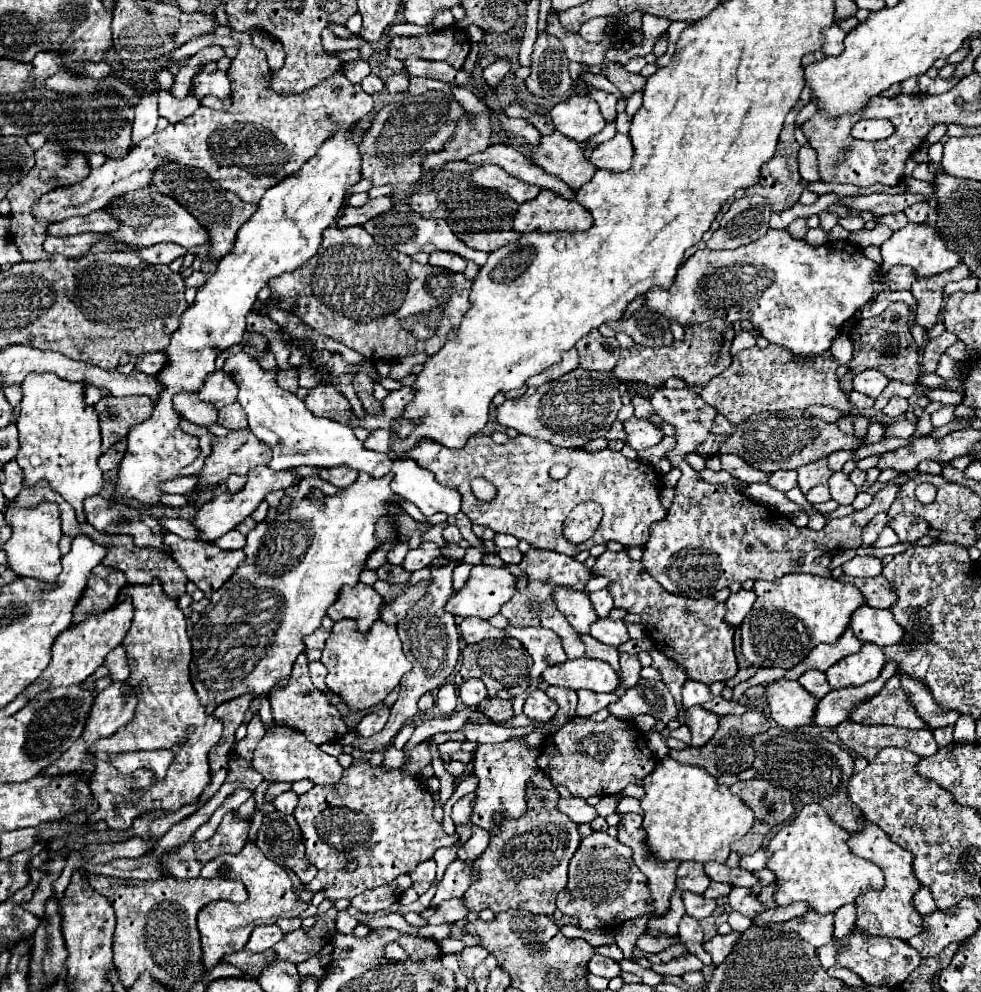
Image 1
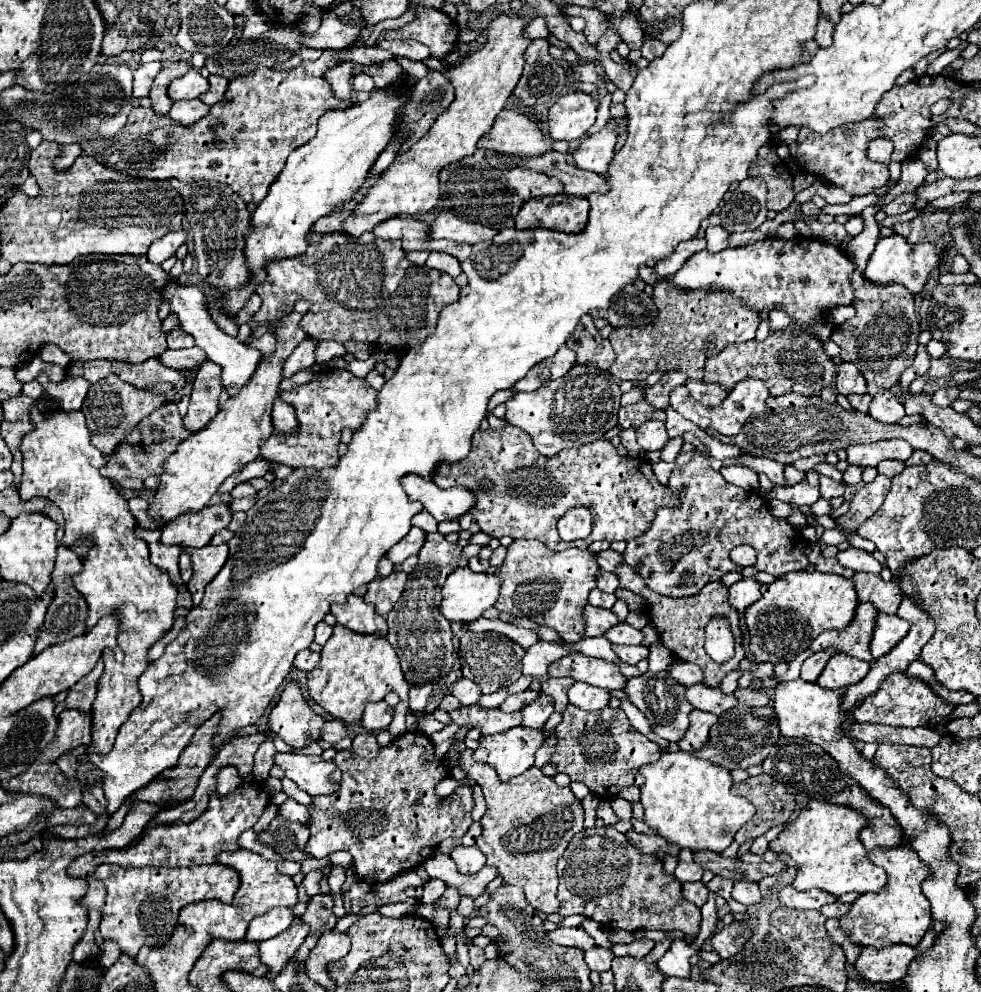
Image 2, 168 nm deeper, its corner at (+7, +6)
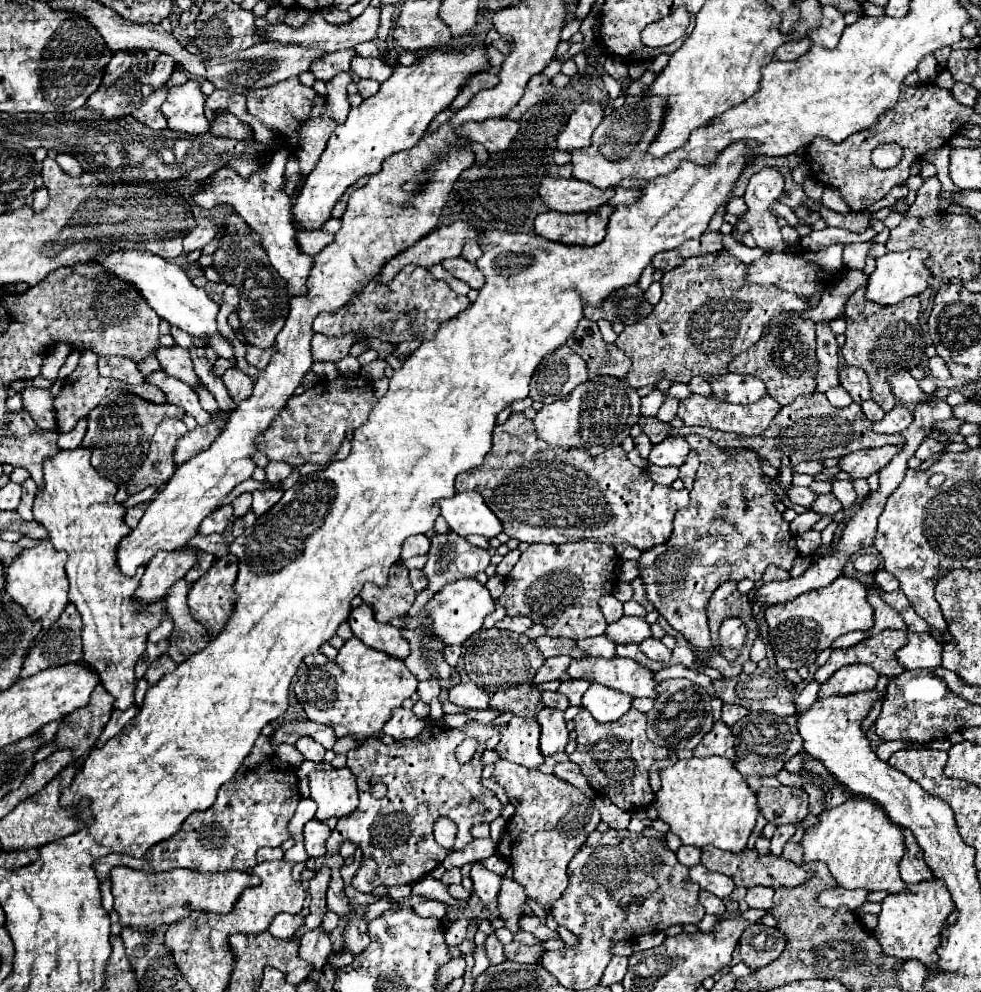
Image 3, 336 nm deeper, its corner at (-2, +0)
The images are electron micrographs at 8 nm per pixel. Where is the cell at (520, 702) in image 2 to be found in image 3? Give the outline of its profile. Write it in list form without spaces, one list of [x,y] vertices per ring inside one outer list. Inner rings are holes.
[[[543,692],[541,694],[541,704],[549,706],[549,708],[559,708],[559,710],[565,710],[569,706],[567,698],[563,694],[557,694],[557,692]]]

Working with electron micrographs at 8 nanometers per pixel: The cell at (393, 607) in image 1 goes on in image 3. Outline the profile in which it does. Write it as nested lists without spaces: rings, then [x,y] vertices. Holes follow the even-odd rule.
[[[395,564],[389,572],[389,584],[379,588],[375,584],[365,584],[361,590],[363,602],[371,604],[375,618],[383,624],[393,624],[395,618],[401,618],[409,612],[417,592],[411,588],[407,568]]]

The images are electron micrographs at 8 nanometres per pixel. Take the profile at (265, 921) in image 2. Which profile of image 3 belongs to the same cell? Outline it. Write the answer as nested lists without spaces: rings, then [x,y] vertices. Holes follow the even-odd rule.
[[[281,912],[277,914],[273,920],[271,920],[271,926],[267,928],[267,932],[273,936],[273,938],[281,938],[281,940],[287,940],[293,936],[293,932],[303,924],[303,916],[301,914],[287,914],[287,912]]]

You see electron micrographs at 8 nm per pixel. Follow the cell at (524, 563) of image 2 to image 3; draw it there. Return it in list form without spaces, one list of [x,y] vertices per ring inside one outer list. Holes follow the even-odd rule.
[[[571,542],[571,544],[529,544],[529,548],[525,552],[521,552],[519,562],[513,566],[513,570],[509,572],[509,576],[505,578],[505,592],[499,596],[499,604],[507,610],[507,616],[527,616],[531,618],[535,624],[543,624],[547,628],[547,636],[563,636],[563,638],[571,638],[571,640],[581,640],[581,638],[593,638],[593,636],[601,636],[607,628],[607,622],[599,610],[599,598],[603,594],[611,594],[613,586],[615,586],[615,564],[619,562],[617,552],[613,546],[607,544],[599,544],[599,542]]]

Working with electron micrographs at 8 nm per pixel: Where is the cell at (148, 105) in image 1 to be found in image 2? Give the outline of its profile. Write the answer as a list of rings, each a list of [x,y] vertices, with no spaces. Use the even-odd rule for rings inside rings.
[[[150,62],[150,64],[142,64],[134,70],[134,98],[142,98],[148,96],[150,86],[154,76],[160,72],[160,62]]]

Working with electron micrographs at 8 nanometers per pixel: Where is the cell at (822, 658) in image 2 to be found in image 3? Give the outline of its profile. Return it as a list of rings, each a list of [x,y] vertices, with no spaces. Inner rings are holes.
[[[883,630],[881,634],[867,638],[863,642],[859,642],[857,646],[851,648],[837,648],[833,650],[833,654],[829,656],[829,660],[817,668],[815,672],[815,680],[819,684],[823,684],[827,678],[831,678],[841,666],[847,664],[867,664],[873,670],[877,670],[879,674],[885,676],[899,676],[905,668],[899,666],[899,662],[893,658],[895,650],[899,646],[903,646],[907,642],[905,632],[901,630]]]

